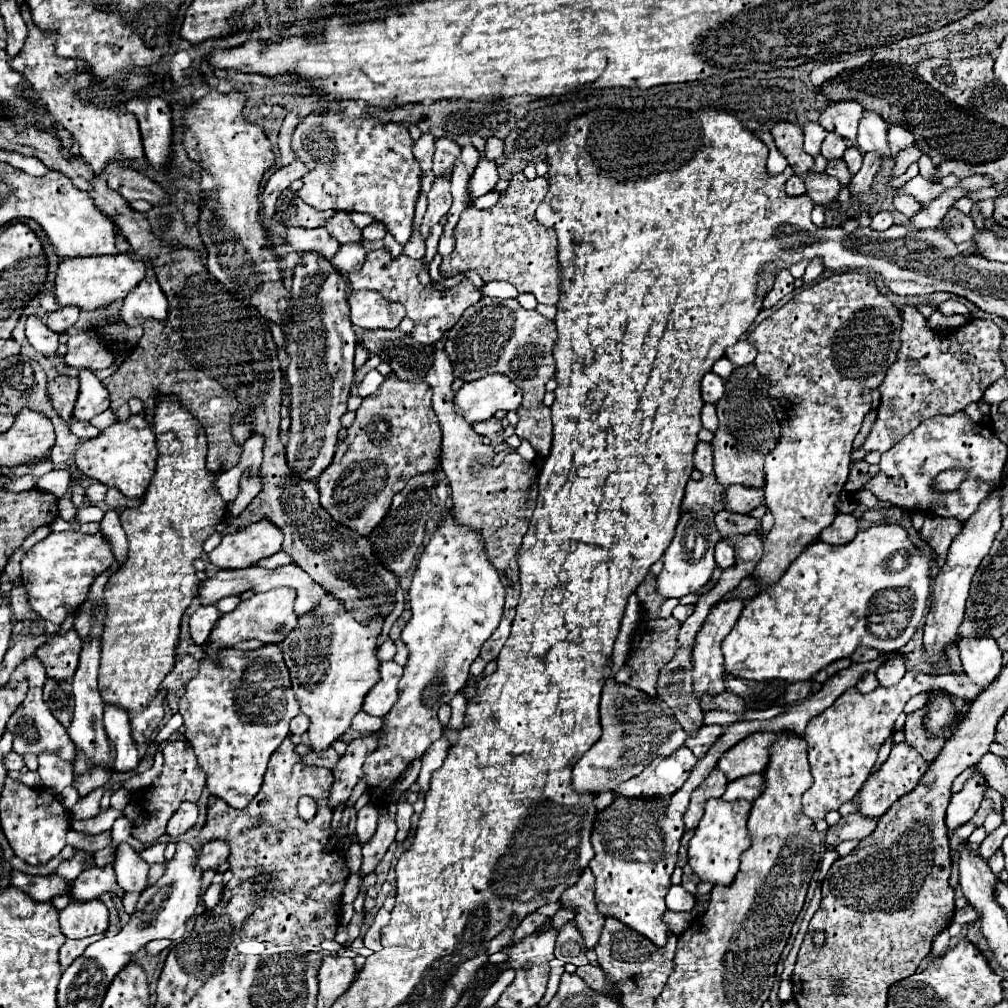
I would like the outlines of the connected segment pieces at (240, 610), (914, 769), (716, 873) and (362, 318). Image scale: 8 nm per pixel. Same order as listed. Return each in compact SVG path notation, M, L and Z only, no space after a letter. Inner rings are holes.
M285 587L257 593L251 599L241 601L231 613L225 613L217 621L217 625L209 635L211 645L205 651L215 657L217 649L231 647L243 639L259 639L263 643L281 643L297 627L297 615L293 611L293 603L295 603L295 593L293 589L285 589Z
M909 743L893 745L887 761L879 767L879 771L875 771L867 777L865 785L855 795L855 799L859 801L859 813L867 819L881 817L897 799L901 799L903 795L911 793L917 787L917 783L921 781L921 777L927 771L927 767L929 767L929 763L925 763L923 757L919 757L917 749L913 749Z
M709 799L705 805L705 815L699 821L695 835L689 841L689 865L693 873L711 885L731 885L739 871L739 855L749 849L747 835L747 817L751 803L745 799L725 801L725 799Z
M353 291L349 295L351 321L363 329L397 329L405 317L399 303L383 299L377 291Z

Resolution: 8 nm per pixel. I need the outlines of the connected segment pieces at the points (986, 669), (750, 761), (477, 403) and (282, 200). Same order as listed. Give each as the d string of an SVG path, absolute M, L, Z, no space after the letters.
M959 639L959 653L967 677L979 691L987 689L1003 669L1001 649L993 639Z
M753 733L733 745L717 761L717 769L727 775L729 781L751 773L761 773L769 761L769 745L775 741L773 733Z
M487 375L477 381L463 383L453 399L453 407L469 425L491 419L497 409L515 411L519 405L521 389L505 375Z
M285 189L275 205L275 219L287 227L323 227L337 211L317 211L311 205L305 205L293 189Z

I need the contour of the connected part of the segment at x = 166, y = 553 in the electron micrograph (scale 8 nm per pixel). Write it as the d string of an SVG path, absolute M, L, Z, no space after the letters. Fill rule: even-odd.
M175 399L157 401L155 411L155 435L159 447L157 469L147 489L143 503L135 509L121 513L121 527L127 533L129 553L125 563L109 577L103 589L103 633L101 633L101 669L99 691L105 705L123 707L131 717L131 737L135 743L147 743L163 719L163 703L167 689L159 687L165 675L177 663L177 641L181 633L181 617L193 597L197 595L199 579L195 575L193 561L203 555L205 539L215 533L215 527L223 521L225 501L213 487L213 473L205 469L207 441L201 425L181 407Z

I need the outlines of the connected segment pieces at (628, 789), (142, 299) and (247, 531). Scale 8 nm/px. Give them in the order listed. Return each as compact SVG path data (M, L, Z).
M681 747L677 749L677 753L671 753L669 757L653 759L643 773L619 785L615 789L615 795L669 797L685 783L695 763L697 763L697 757L687 747Z
M147 261L147 275L145 279L125 297L121 307L121 319L127 327L139 327L147 319L155 319L165 323L167 321L167 299L161 291L151 263Z
M255 521L253 525L229 533L209 553L209 561L221 569L245 569L259 559L269 557L281 549L283 537L271 521Z

